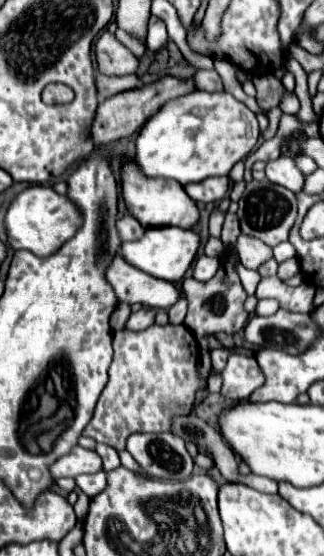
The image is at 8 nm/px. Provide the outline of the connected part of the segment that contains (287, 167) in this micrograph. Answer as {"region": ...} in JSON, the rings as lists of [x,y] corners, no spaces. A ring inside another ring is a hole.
{"region":[[[284,153],[278,159],[268,161],[268,165],[266,165],[266,177],[272,183],[290,189],[292,193],[302,191],[304,189],[304,179],[306,179],[306,175],[296,167],[294,157],[290,153]]]}

